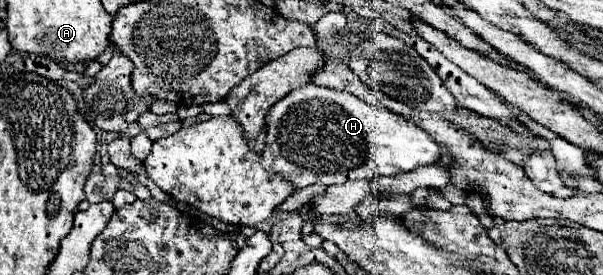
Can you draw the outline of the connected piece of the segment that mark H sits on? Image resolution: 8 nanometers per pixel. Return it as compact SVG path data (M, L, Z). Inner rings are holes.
M313 83L299 87L277 101L267 113L265 127L265 149L259 155L249 147L241 125L231 115L211 117L187 129L179 129L171 137L155 141L153 151L143 161L145 171L153 183L175 201L187 203L189 207L209 217L237 227L255 227L257 223L265 221L271 215L273 207L285 201L295 189L307 185L329 187L335 183L345 183L349 179L365 179L371 177L371 171L375 175L399 175L423 165L433 165L439 159L439 145L411 119L389 109L377 109L347 91L319 87Z

